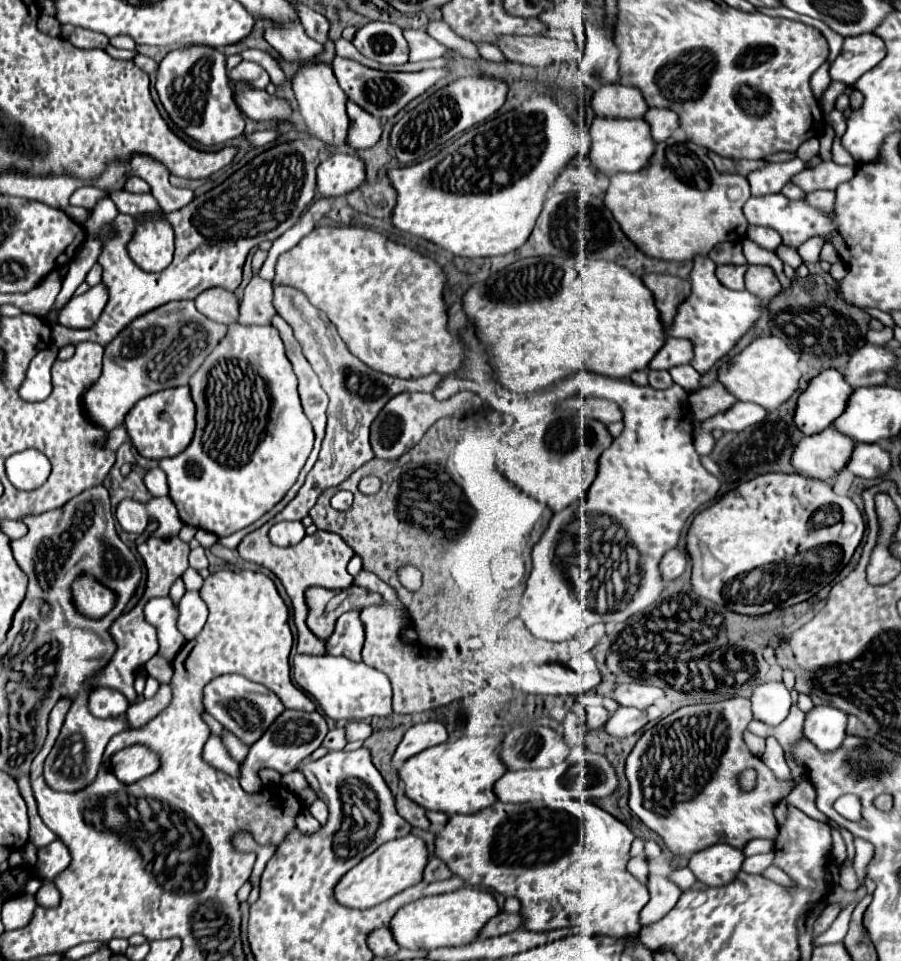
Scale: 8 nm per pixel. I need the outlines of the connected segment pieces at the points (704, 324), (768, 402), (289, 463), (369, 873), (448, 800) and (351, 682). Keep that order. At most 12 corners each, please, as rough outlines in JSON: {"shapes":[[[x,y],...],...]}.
{"shapes":[[[694,257],[692,293],[668,329],[692,339],[690,365],[706,373],[766,307],[720,285]],[[758,337],[718,369],[738,401],[780,407],[802,377],[798,355]],[[228,325],[160,459],[186,525],[268,513],[314,445],[270,325]],[[420,837],[380,845],[334,887],[350,909],[370,909],[422,881]],[[460,737],[398,769],[426,811],[478,813],[506,773],[500,737]],[[296,655],[296,683],[326,717],[392,713],[382,671],[332,655]]]}

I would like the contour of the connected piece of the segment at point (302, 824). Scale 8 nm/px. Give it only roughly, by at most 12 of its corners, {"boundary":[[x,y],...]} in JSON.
{"boundary":[[304,809],[304,815],[298,819],[298,831],[312,835],[320,831],[316,819],[310,811]]}

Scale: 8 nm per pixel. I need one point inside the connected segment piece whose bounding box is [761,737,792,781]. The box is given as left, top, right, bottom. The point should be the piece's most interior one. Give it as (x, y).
(773, 757)

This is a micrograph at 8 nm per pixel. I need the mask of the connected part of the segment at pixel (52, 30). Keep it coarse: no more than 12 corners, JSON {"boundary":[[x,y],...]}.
{"boundary":[[52,15],[39,17],[37,27],[51,37],[62,35],[62,23]]}

